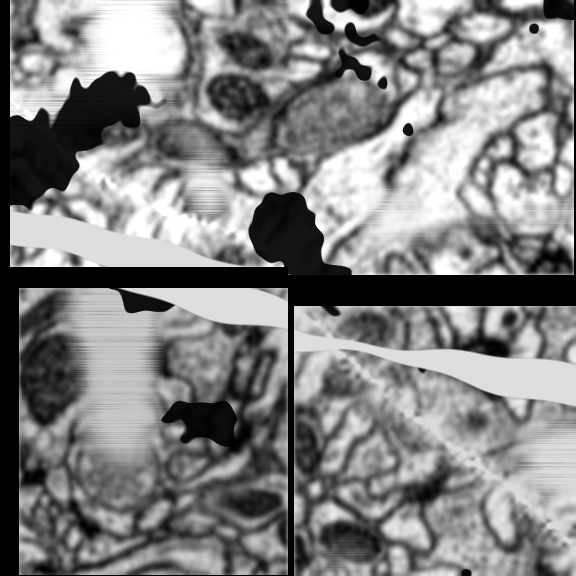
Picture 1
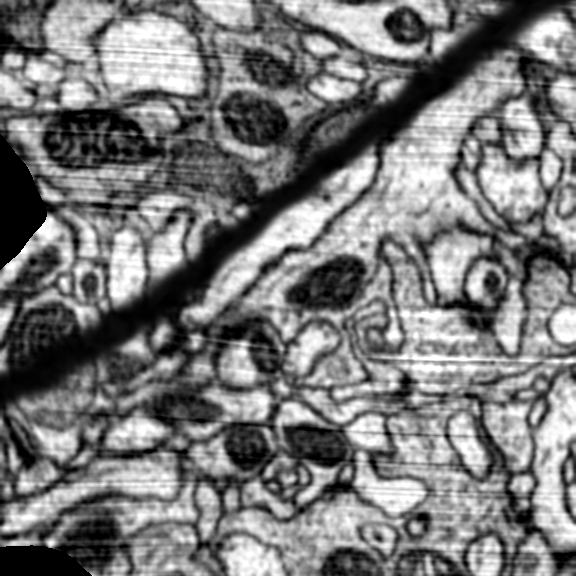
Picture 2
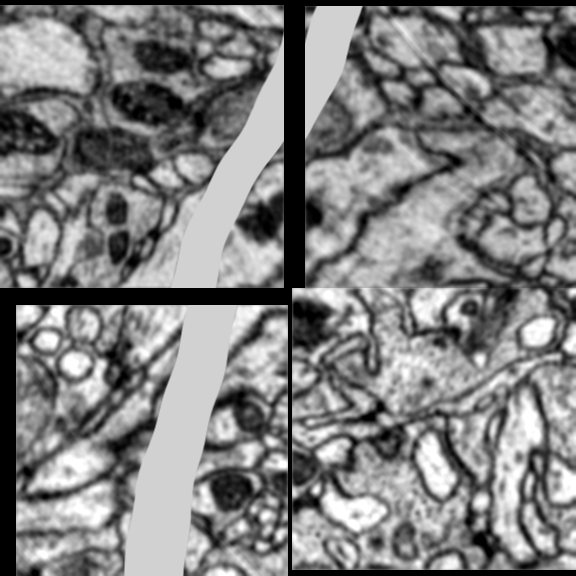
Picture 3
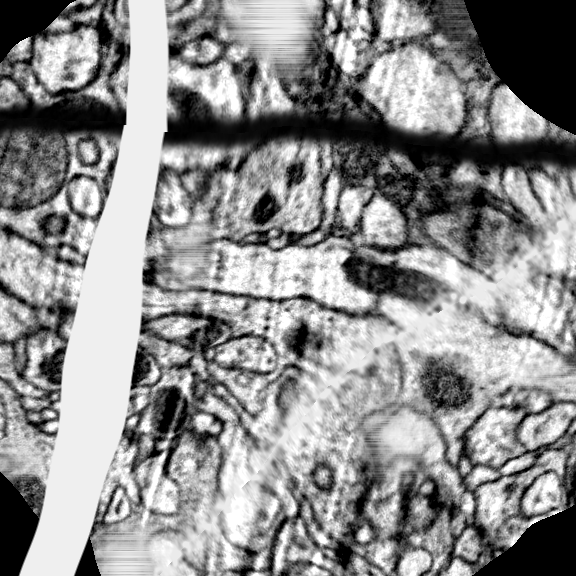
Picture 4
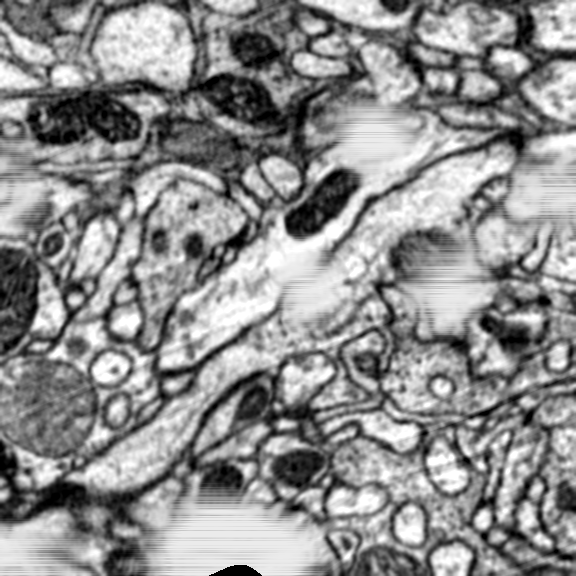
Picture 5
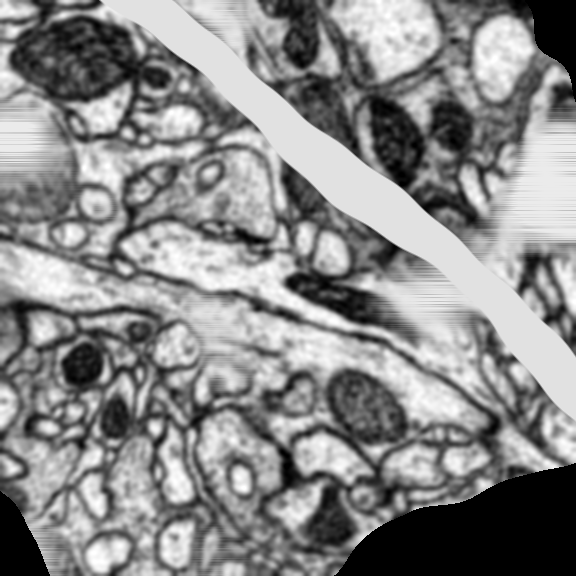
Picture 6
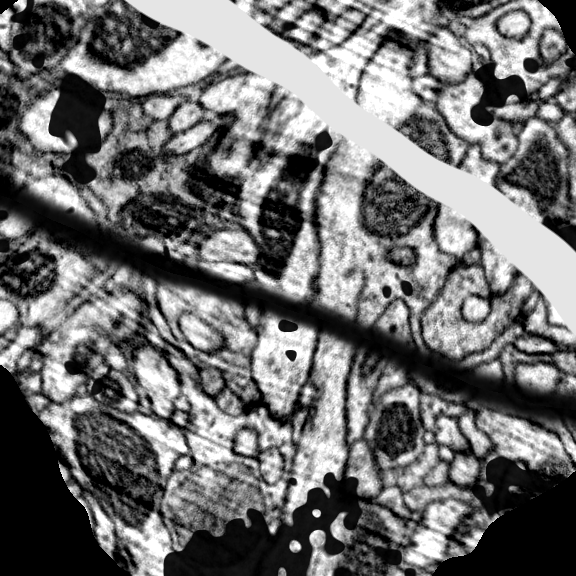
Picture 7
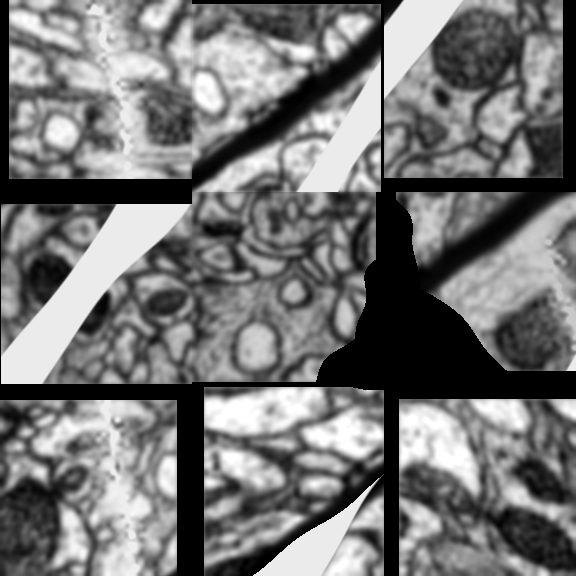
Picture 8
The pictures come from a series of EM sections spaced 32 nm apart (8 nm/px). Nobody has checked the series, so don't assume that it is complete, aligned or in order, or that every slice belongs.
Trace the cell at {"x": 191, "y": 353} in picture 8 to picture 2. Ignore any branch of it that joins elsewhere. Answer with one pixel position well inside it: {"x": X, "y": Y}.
{"x": 396, "y": 497}

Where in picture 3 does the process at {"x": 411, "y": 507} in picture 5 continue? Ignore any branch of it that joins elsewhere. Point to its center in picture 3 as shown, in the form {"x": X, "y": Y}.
{"x": 405, "y": 547}

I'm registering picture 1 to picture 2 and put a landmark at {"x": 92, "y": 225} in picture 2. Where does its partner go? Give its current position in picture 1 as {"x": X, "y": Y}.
{"x": 107, "y": 212}

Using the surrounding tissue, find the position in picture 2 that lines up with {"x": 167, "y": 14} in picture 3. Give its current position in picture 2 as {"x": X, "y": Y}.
{"x": 277, "y": 25}

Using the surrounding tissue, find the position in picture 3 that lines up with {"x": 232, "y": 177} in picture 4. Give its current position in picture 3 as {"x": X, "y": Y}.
{"x": 84, "y": 261}

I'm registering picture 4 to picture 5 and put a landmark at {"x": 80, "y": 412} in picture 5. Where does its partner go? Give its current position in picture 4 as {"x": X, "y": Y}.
{"x": 33, "y": 192}

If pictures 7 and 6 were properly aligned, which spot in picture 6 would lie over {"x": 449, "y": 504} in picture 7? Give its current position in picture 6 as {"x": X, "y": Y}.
{"x": 11, "y": 409}

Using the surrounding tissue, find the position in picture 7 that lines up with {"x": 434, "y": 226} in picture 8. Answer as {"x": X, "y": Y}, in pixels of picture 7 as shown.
{"x": 163, "y": 549}

